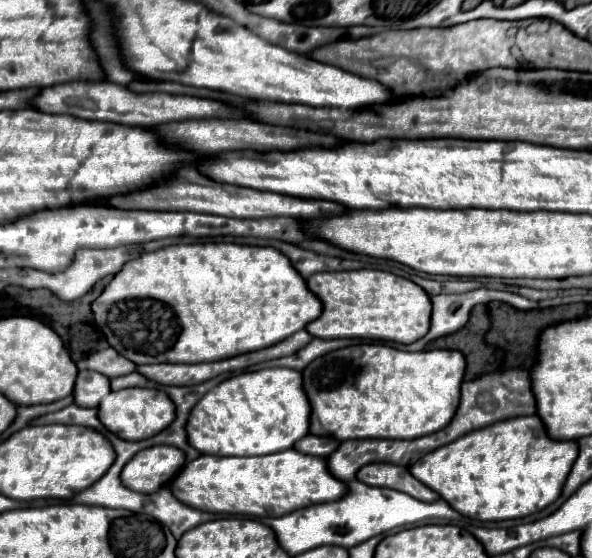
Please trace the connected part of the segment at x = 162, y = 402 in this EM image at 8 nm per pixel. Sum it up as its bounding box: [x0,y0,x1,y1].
[100,388,176,440]

